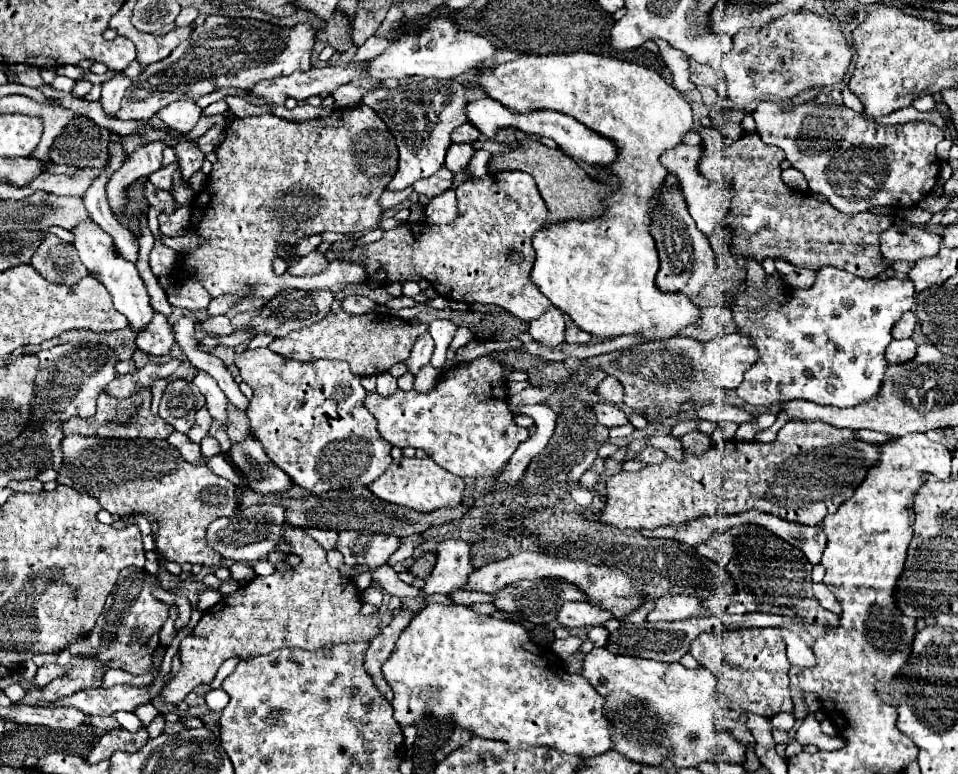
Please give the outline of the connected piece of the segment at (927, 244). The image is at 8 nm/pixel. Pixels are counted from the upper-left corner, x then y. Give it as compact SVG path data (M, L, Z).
M897 222L881 234L881 254L887 262L907 260L917 262L939 252L941 236L931 234L925 226L915 226L909 222Z

